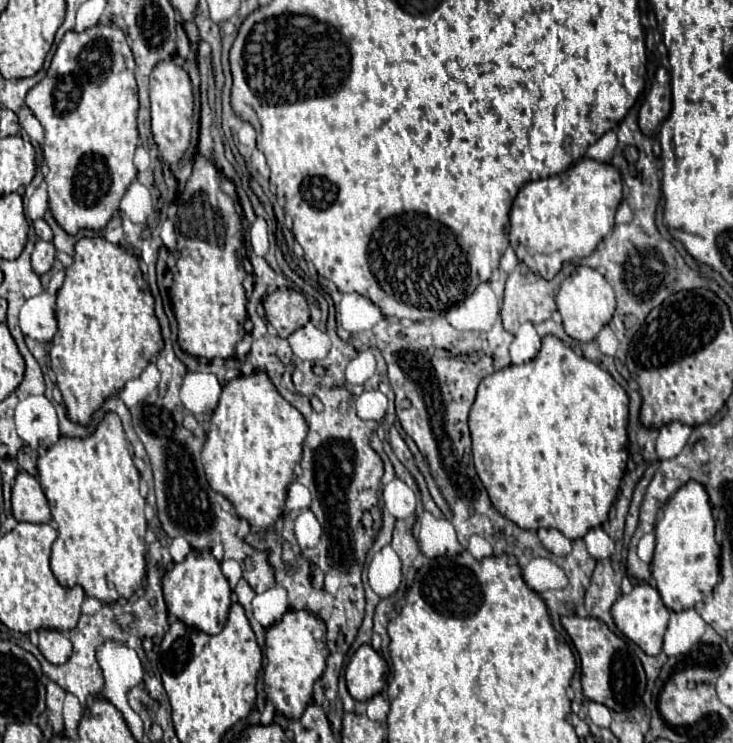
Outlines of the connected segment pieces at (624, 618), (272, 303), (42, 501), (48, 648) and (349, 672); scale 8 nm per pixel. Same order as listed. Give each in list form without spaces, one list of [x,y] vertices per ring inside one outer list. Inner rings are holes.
[[[639,583],[639,585],[633,587],[631,593],[621,595],[611,607],[611,617],[617,625],[617,629],[621,633],[625,633],[625,637],[629,637],[633,643],[637,643],[647,655],[657,655],[661,651],[669,611],[665,609],[657,589],[653,589],[649,583]]]
[[[279,289],[263,301],[267,321],[279,337],[287,339],[293,331],[301,329],[309,321],[309,305],[299,291]]]
[[[27,471],[17,473],[11,503],[13,503],[13,515],[17,521],[29,521],[29,523],[49,523],[51,521],[47,497],[39,481]]]
[[[39,629],[39,651],[47,661],[61,665],[69,659],[73,647],[65,633],[57,629]]]
[[[361,645],[345,669],[347,689],[357,701],[367,701],[381,693],[387,677],[389,667],[385,659],[371,649],[371,645]]]

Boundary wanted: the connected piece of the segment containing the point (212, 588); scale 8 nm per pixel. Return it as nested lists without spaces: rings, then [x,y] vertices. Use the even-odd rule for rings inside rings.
[[[191,551],[181,563],[175,563],[163,577],[163,595],[167,611],[187,627],[217,635],[227,621],[231,589],[211,551]]]

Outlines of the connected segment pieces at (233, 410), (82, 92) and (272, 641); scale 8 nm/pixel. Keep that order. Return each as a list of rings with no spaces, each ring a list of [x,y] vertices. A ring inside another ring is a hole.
[[[263,371],[229,381],[211,415],[201,453],[211,489],[231,501],[239,519],[265,533],[283,515],[287,487],[293,481],[295,465],[301,461],[305,435],[307,423],[303,415],[275,391],[275,385]]]
[[[97,23],[81,33],[67,31],[61,39],[47,75],[31,87],[25,95],[27,107],[39,119],[45,129],[43,157],[49,165],[45,177],[49,193],[49,209],[55,221],[69,233],[75,235],[81,229],[103,229],[109,219],[117,213],[121,197],[127,187],[137,179],[133,165],[133,153],[139,145],[137,133],[137,83],[135,83],[135,59],[127,43],[127,35],[113,23]]]
[[[305,609],[287,611],[277,625],[267,629],[265,637],[267,637],[267,667],[263,675],[263,685],[267,699],[275,705],[279,715],[285,717],[291,715],[293,719],[299,719],[305,707],[311,703],[315,681],[325,671],[325,661],[329,655],[325,623]]]

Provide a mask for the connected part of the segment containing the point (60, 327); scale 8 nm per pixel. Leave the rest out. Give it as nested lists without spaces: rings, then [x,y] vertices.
[[[83,237],[75,243],[73,263],[67,269],[65,281],[57,291],[57,333],[51,339],[51,369],[55,383],[63,395],[67,413],[77,423],[89,423],[93,411],[101,407],[107,397],[113,397],[121,387],[141,375],[149,361],[163,349],[159,321],[153,309],[153,295],[139,269],[139,259],[125,247],[115,245],[103,237]]]

